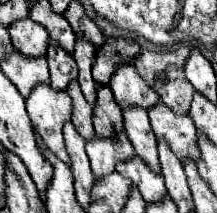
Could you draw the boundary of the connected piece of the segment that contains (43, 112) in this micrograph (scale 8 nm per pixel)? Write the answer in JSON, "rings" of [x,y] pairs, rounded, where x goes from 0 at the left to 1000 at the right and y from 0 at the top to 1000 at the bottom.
{"rings":[[[184,394],[120,469],[120,516],[203,685],[323,779],[323,732],[286,638],[286,592],[323,573],[332,545],[332,469],[313,432],[249,432],[230,404]]]}

